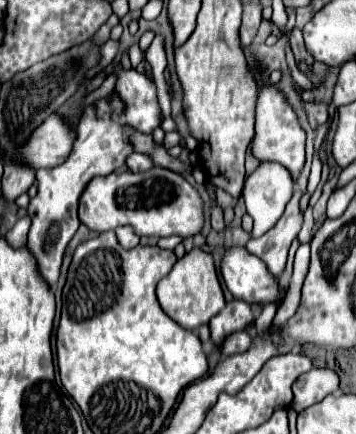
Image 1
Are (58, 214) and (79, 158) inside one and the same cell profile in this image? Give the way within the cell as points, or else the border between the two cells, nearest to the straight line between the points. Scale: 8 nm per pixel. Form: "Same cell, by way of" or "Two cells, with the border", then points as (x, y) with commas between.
Same cell, by way of (61, 186)

